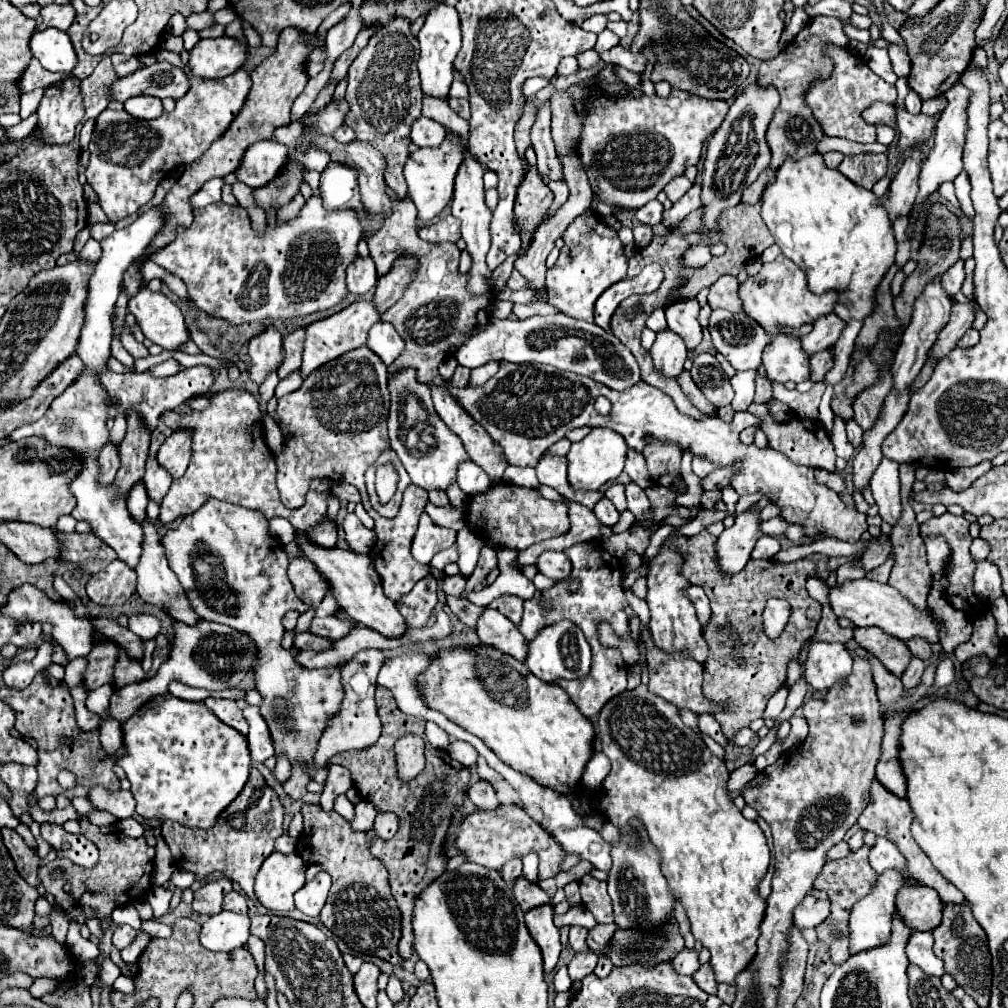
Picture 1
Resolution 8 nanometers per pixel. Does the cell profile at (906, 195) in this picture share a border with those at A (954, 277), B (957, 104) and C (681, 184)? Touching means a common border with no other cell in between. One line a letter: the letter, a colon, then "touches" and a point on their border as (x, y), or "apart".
A: apart
B: touches (918, 187)
C: apart

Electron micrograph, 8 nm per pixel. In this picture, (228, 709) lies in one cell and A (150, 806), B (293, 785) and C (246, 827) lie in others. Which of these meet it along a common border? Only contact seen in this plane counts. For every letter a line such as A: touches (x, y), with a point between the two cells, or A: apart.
A: touches (222, 720)
B: apart
C: apart

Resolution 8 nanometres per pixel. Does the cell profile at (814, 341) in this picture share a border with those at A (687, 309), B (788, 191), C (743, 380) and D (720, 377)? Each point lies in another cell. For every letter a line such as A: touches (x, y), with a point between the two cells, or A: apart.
A: apart
B: touches (842, 328)
C: apart
D: apart

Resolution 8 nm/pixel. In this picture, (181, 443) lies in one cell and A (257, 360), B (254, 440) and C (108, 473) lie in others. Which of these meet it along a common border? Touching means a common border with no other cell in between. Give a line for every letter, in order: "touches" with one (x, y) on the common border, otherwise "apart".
A: apart
B: touches (191, 449)
C: apart

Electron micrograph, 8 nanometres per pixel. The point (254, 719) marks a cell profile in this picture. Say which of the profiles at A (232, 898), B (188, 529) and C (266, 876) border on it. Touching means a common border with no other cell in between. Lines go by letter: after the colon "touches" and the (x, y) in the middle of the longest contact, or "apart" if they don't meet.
A: apart
B: touches (269, 729)
C: apart

